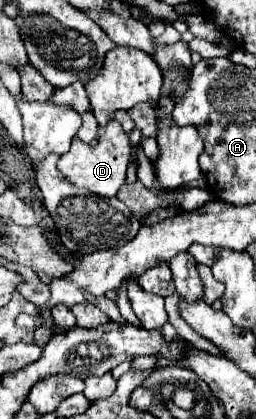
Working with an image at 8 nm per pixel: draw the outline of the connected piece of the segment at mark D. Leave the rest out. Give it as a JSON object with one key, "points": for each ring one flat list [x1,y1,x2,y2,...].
{"points":[[111,119,105,127,99,127,97,133,97,143,87,145,81,139,73,139,69,153,59,157,59,169,61,173,77,187,85,187,91,193,99,197,115,197,119,187,125,183,125,171,129,165,129,153,131,153,131,143,129,135,121,129,119,121]]}

